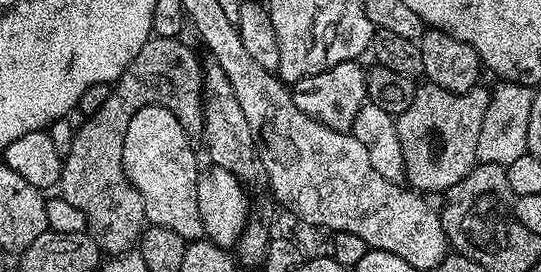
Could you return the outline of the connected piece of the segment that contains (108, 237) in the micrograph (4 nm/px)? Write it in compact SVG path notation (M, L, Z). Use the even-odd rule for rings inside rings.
M152 36L138 50L134 62L126 66L126 70L117 78L112 85L110 98L102 105L102 110L98 110L93 116L87 117L83 121L84 125L75 129L73 146L68 157L64 158L64 165L60 171L60 183L58 185L59 195L70 206L82 210L86 218L88 227L86 229L92 241L100 247L104 254L123 254L137 247L140 233L146 227L144 219L144 203L142 194L126 178L126 170L122 166L122 142L126 142L126 126L130 126L130 118L142 110L142 106L162 106L174 114L182 122L186 130L188 139L196 142L204 134L204 100L203 100L203 73L202 62L196 58L195 54L183 44L183 39L171 36L162 38Z

